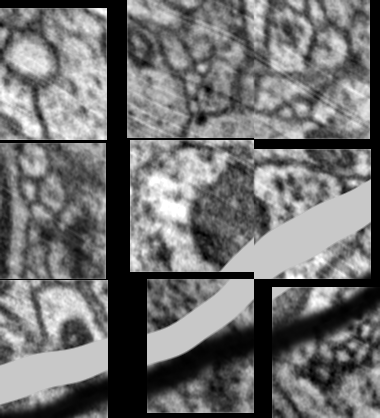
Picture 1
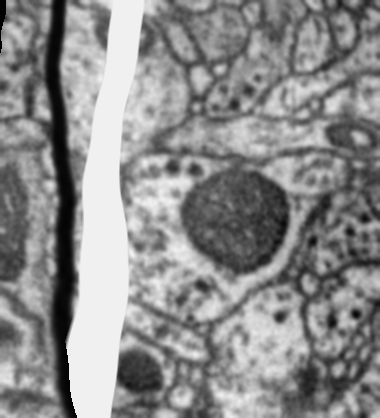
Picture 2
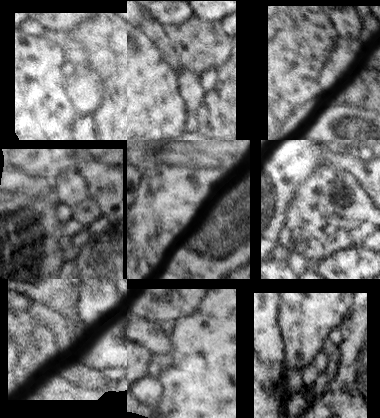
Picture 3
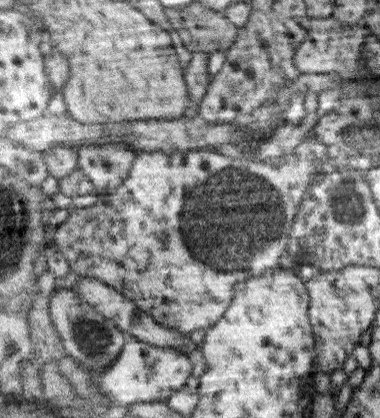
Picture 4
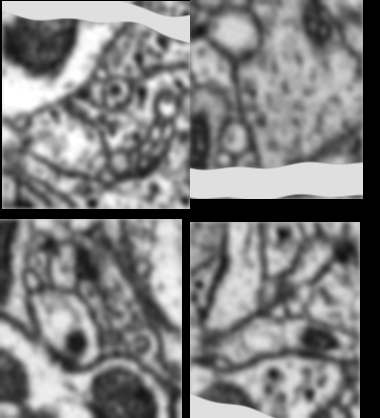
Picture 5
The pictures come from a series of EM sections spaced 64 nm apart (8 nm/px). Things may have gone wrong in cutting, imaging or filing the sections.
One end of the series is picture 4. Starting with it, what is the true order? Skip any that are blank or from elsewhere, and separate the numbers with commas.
4, 3, 2, 1, 5

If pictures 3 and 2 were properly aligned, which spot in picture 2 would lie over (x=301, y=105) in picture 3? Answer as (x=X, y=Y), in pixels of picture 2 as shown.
(x=279, y=85)

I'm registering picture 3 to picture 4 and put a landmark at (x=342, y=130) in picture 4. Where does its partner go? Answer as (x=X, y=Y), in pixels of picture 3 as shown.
(x=343, y=123)

